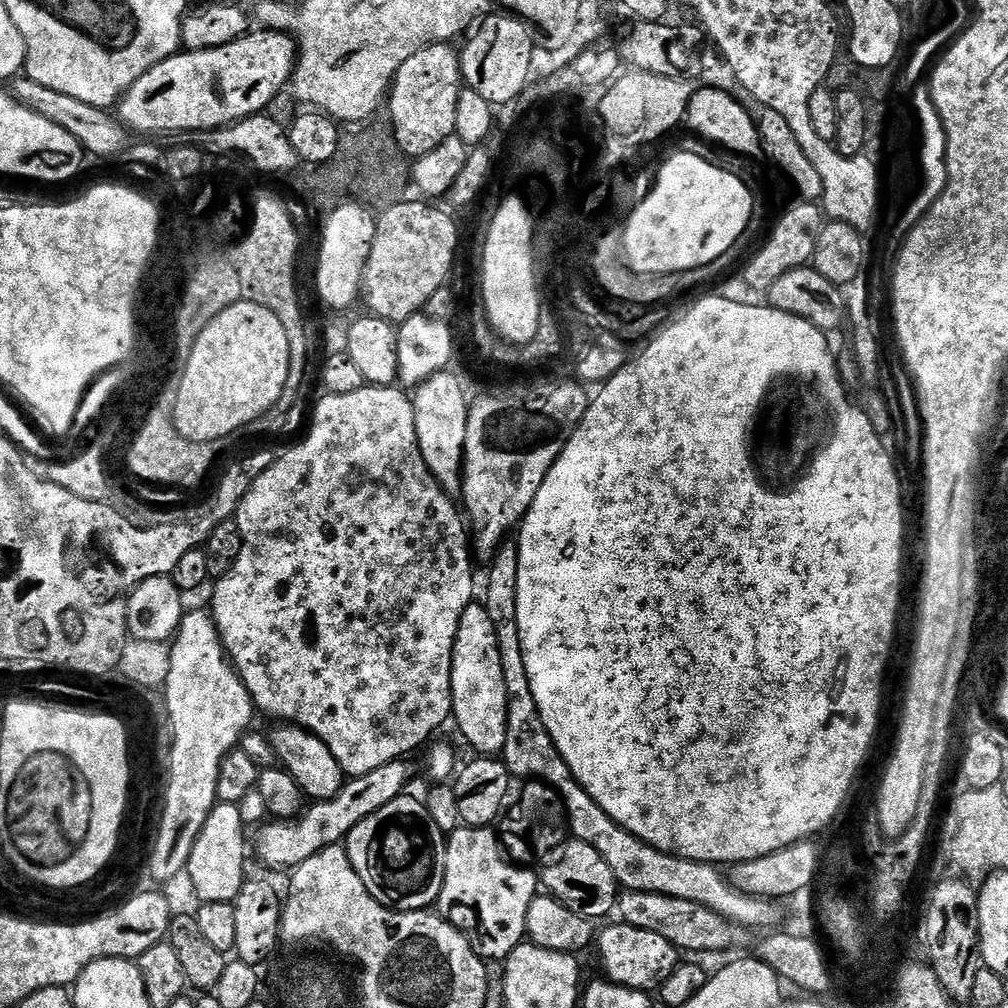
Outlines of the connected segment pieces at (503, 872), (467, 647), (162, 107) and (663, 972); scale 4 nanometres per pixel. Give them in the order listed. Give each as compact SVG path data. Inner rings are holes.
M461 826L455 828L446 840L444 881L438 901L438 912L449 924L467 936L472 948L481 960L503 962L525 939L527 911L530 910L532 900L538 895L536 884L538 888L537 873L535 876L528 866L517 866L511 859L506 858L501 837L491 827L469 828Z
M480 602L469 604L462 614L462 622L458 622L458 634L452 655L452 716L454 724L456 720L457 726L460 727L465 742L476 751L473 753L484 758L492 758L503 753L508 725L506 674L502 674L502 654L498 646L498 634L494 630L494 622L490 622L490 614Z
M275 30L249 31L247 36L226 46L207 48L201 52L181 50L169 60L156 64L118 101L118 116L133 133L166 132L165 134L203 134L213 129L225 129L250 116L261 115L264 108L291 81L298 59L298 49L291 35Z
M623 922L615 923L609 928L601 927L594 940L594 951L600 955L600 964L604 967L603 975L623 988L645 994L655 993L682 962L681 949L662 938L662 934L654 934L654 930L644 930Z

